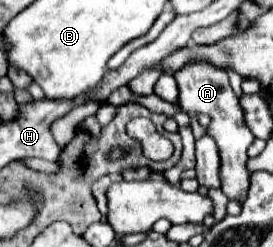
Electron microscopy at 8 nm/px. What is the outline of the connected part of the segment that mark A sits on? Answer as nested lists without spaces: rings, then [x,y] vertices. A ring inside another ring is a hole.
[[[188,63],[188,67],[176,71],[174,79],[176,79],[178,91],[180,91],[180,95],[178,95],[180,109],[188,115],[208,115],[212,119],[206,133],[216,141],[218,151],[220,151],[222,191],[228,199],[234,199],[242,205],[246,199],[246,193],[248,193],[248,185],[250,185],[248,183],[250,173],[246,169],[246,159],[248,159],[246,151],[248,151],[250,143],[254,141],[254,135],[244,121],[240,101],[230,87],[228,75],[224,71],[216,71],[216,67],[208,67],[208,63]]]

